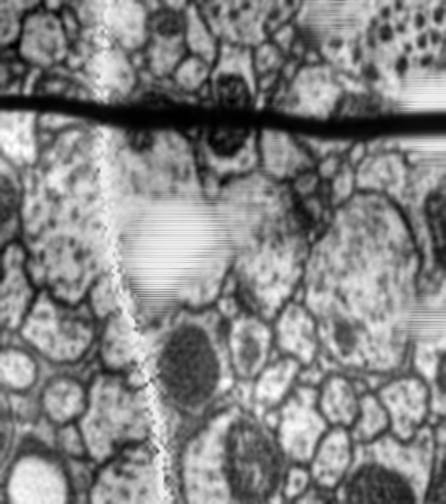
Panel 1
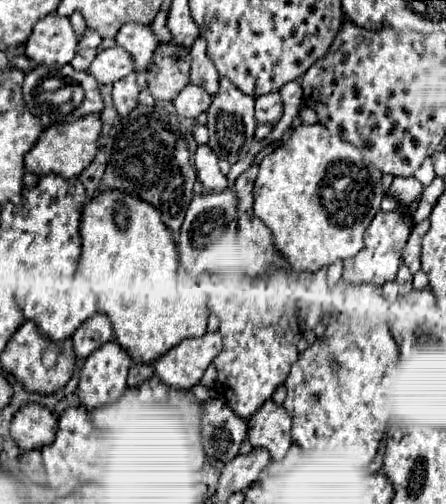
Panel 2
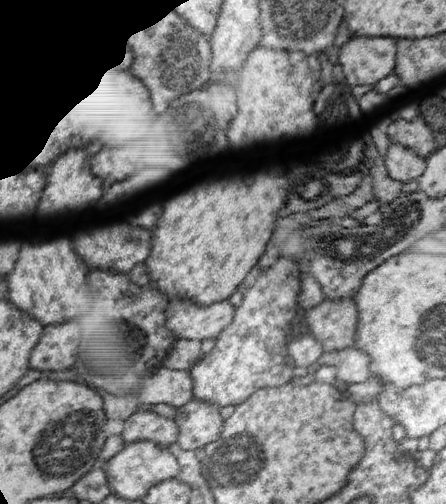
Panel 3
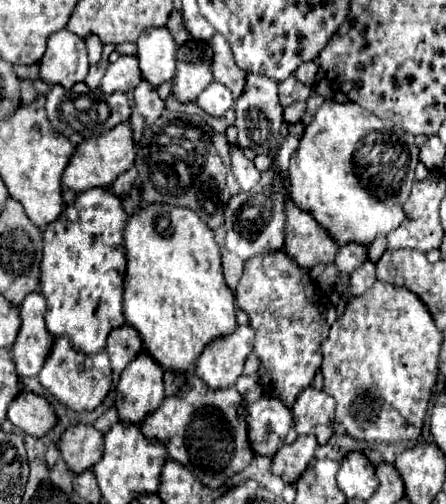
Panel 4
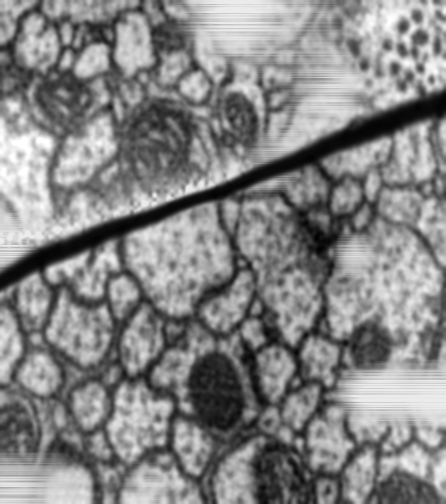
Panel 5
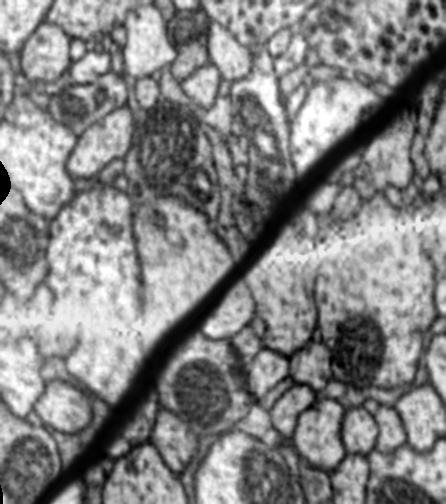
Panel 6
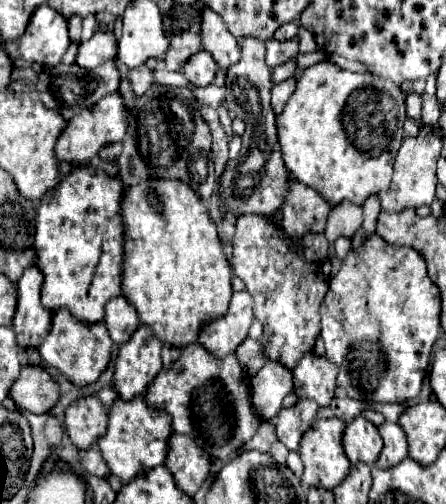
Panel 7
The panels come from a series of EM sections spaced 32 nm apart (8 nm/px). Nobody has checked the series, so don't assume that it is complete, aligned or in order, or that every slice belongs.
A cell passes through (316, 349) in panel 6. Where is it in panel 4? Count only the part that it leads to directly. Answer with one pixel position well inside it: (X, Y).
(314, 414)

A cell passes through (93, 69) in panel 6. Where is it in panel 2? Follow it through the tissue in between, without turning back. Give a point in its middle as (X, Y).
(111, 66)

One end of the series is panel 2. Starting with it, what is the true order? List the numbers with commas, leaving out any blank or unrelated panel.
2, 1, 4, 5, 7, 3, 6

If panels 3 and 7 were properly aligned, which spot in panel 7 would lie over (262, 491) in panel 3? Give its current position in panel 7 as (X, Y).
(405, 358)

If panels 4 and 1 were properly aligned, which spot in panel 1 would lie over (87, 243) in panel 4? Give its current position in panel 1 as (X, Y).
(68, 185)

